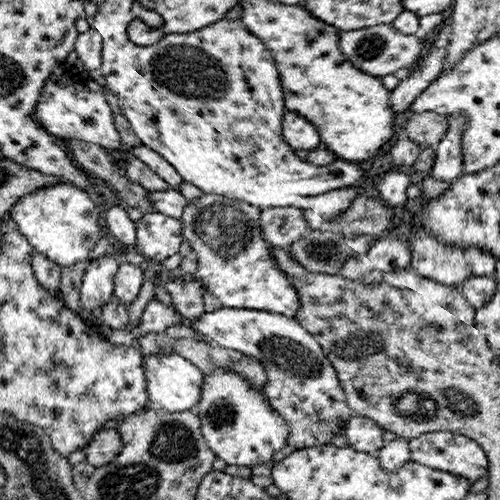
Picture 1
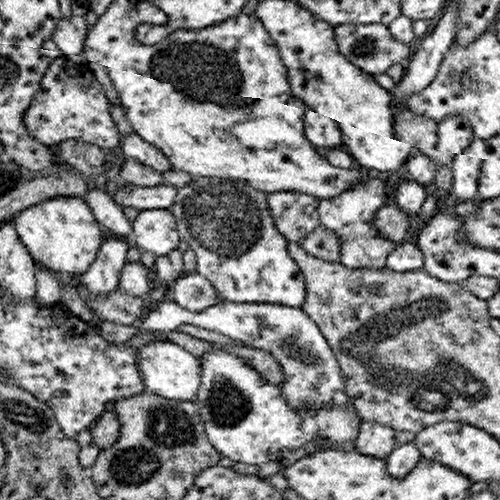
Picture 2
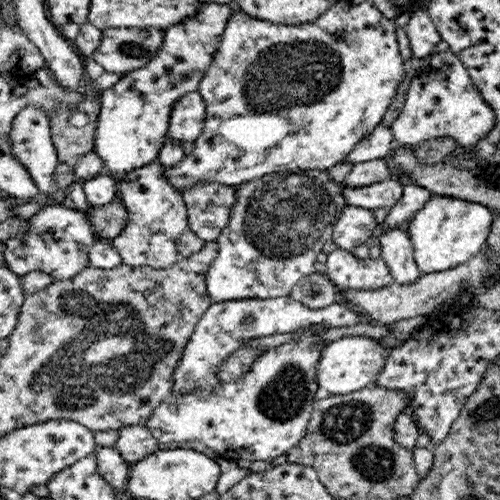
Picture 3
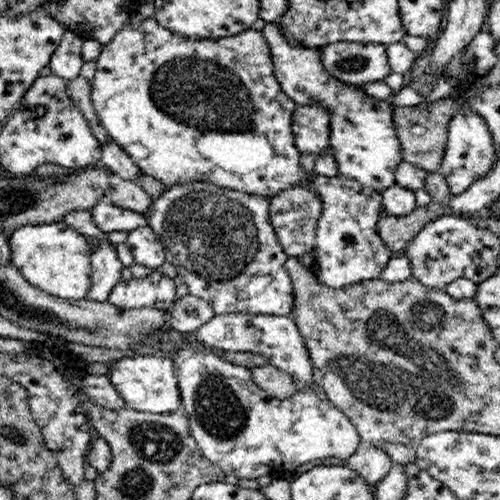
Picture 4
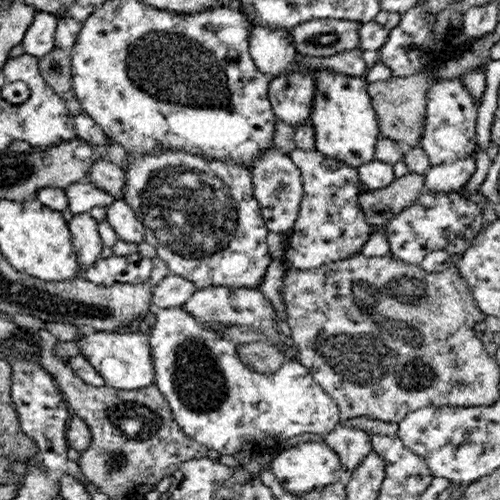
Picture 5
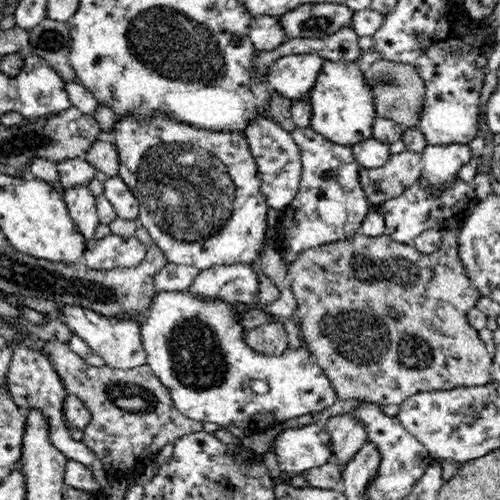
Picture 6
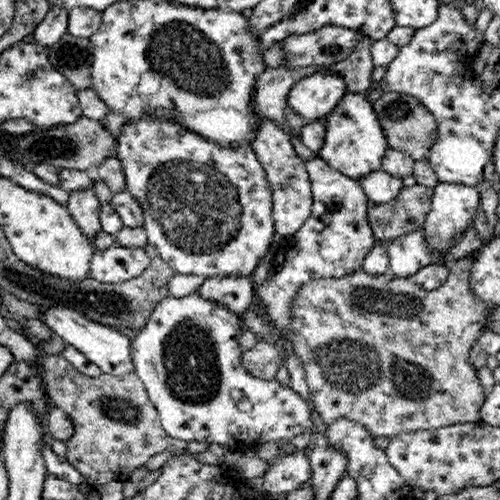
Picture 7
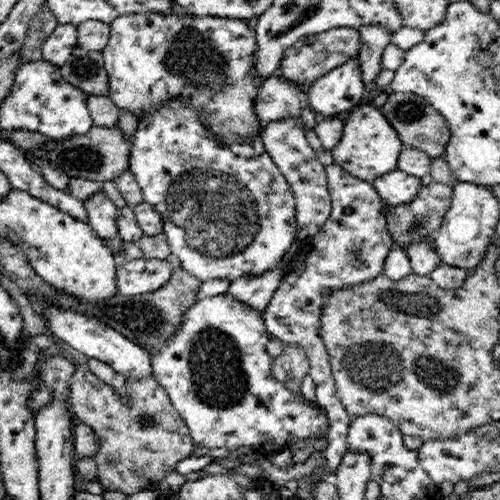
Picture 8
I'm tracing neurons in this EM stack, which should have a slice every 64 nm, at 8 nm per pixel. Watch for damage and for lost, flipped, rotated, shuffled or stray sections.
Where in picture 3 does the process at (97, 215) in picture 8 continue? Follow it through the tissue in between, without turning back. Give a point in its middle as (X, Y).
(395, 254)

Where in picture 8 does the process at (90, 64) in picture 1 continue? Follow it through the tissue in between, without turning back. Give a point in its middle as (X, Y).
(58, 49)

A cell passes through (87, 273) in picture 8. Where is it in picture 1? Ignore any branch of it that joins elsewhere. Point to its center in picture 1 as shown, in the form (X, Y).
(63, 221)

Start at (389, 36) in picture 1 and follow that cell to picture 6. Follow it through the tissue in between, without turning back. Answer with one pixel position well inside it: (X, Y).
(310, 22)

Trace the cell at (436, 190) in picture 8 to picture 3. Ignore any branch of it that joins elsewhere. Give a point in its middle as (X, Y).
(107, 221)

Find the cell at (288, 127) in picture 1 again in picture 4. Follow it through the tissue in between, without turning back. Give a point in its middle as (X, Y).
(311, 125)

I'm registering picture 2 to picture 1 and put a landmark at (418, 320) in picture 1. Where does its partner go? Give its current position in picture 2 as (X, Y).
(418, 302)

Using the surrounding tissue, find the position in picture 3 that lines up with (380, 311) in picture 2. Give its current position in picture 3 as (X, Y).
(130, 309)

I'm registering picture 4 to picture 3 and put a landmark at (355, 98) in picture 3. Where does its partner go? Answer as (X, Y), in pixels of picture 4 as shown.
(139, 120)

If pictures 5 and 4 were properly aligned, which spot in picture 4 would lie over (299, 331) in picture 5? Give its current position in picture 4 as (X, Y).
(319, 356)

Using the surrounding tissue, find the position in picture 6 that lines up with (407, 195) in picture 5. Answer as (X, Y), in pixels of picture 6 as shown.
(403, 174)

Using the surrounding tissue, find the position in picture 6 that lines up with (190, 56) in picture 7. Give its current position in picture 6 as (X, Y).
(176, 40)

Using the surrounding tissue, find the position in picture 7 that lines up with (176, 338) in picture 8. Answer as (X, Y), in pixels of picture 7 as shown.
(153, 329)

